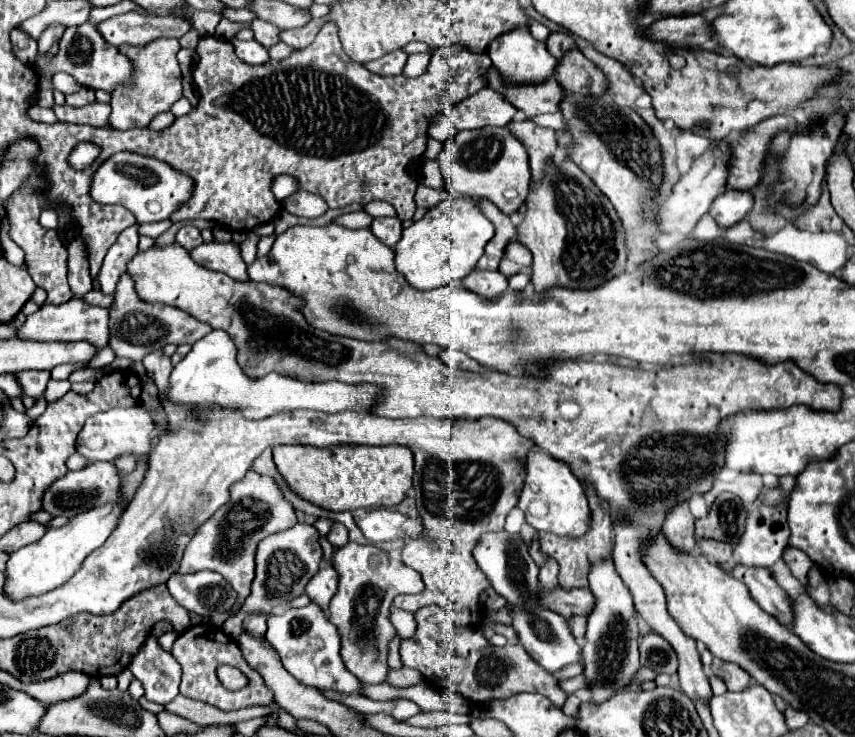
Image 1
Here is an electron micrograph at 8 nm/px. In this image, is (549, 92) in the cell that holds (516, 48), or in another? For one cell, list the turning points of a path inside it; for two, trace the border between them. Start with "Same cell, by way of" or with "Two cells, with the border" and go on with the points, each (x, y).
Two cells, with the border (492, 67), (499, 73), (499, 76), (501, 77), (501, 80), (503, 81), (503, 84), (505, 86), (542, 84), (554, 77)

